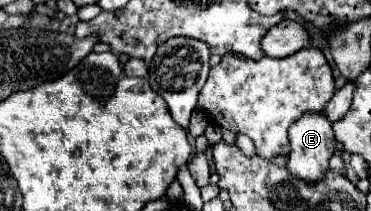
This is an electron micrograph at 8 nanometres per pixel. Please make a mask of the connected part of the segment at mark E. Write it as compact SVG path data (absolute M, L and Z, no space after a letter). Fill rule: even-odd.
M307 111L303 117L299 117L289 127L289 141L291 141L291 153L289 153L289 171L305 181L317 181L323 177L323 173L329 169L327 161L335 151L335 135L333 135L333 123L325 115L325 111Z

